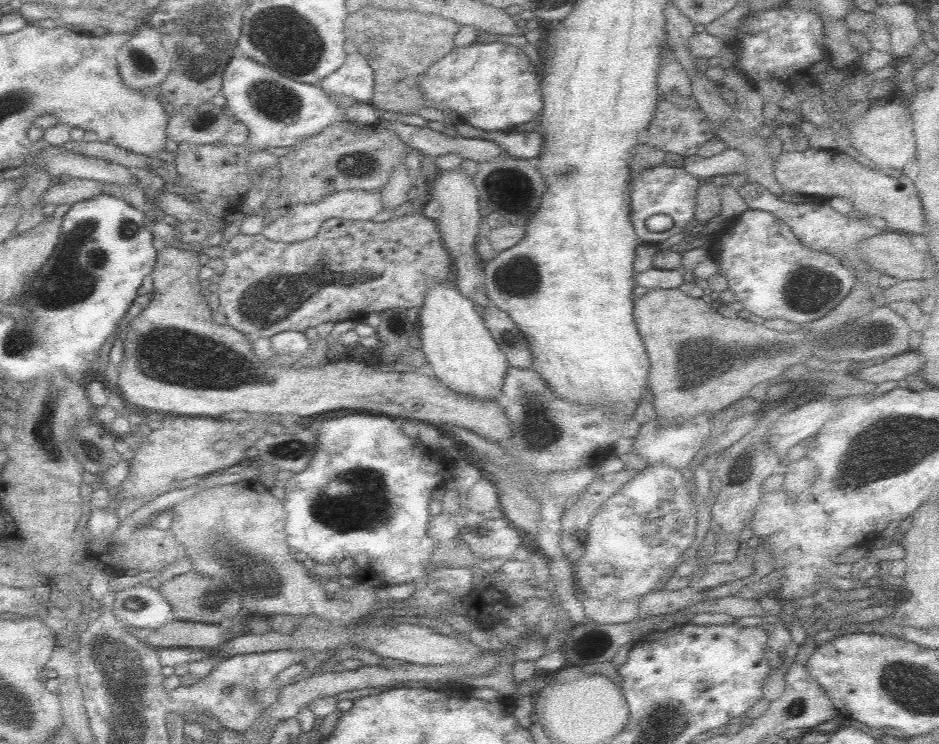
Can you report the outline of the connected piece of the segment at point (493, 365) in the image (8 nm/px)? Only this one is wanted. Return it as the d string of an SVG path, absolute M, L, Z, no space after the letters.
M448 281L432 286L426 294L426 299L420 309L420 331L417 337L421 339L422 348L418 356L418 363L424 366L442 384L445 384L453 392L469 394L478 400L497 400L502 392L504 378L510 370L504 351L491 335L484 319L474 307L475 303L460 294L455 285Z

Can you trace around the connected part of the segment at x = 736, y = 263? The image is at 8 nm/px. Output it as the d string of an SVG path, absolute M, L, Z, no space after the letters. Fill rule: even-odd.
M746 210L740 214L730 232L718 233L710 245L709 258L718 264L720 273L736 295L736 304L764 319L786 319L792 327L802 327L826 316L836 308L856 286L855 272L845 266L838 256L815 252L801 244L784 220L763 210Z

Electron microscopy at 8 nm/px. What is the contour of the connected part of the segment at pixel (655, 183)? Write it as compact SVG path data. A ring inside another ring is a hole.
M654 166L654 168L644 168L643 171L632 174L630 180L630 215L633 230L636 232L639 242L644 245L658 244L666 246L667 239L674 235L683 234L687 231L687 225L696 216L696 195L700 186L700 178L690 174L684 167L672 168L672 166ZM656 214L668 215L674 221L673 228L666 232L650 232L646 227L647 219Z

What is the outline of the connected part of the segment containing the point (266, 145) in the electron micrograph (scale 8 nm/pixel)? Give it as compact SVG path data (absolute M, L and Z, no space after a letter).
M237 51L223 72L221 93L225 96L225 107L231 112L234 120L240 121L248 127L249 137L246 145L252 152L294 146L294 144L306 140L308 136L320 132L322 128L343 120L346 108L342 109L342 106L336 103L332 96L326 94L320 85L296 82L296 79L286 78L269 66L260 64Z

